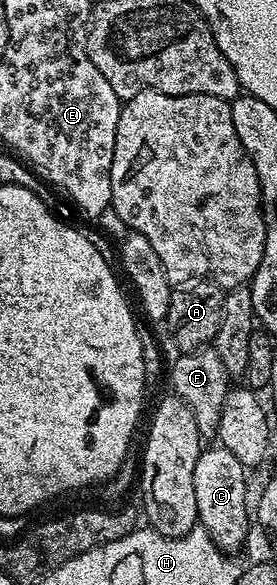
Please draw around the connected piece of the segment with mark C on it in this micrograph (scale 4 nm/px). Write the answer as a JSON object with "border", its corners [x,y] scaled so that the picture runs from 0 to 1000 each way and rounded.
{"border":[[[794,764],[729,766],[704,791],[704,867],[722,903],[762,915],[762,921],[812,945],[852,947],[852,938],[899,918],[906,897],[906,850],[884,824],[892,798],[834,778],[834,771]]]}

